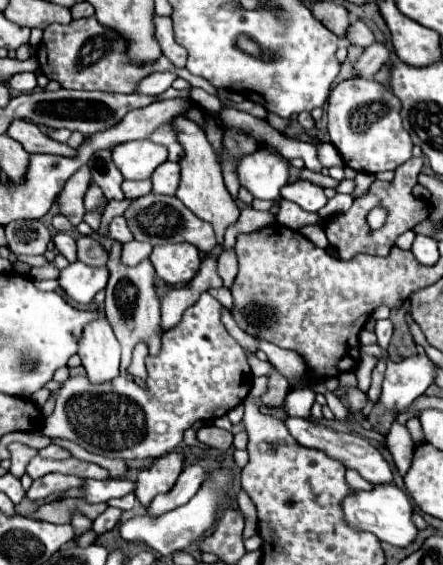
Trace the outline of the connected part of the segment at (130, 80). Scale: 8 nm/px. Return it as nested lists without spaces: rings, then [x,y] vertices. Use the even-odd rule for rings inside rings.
[[[95,17],[73,21],[71,25],[53,23],[43,31],[43,41],[37,47],[37,61],[43,75],[51,81],[57,81],[63,89],[87,89],[87,91],[113,91],[113,93],[135,93],[141,79],[157,71],[173,71],[177,77],[183,77],[191,87],[201,87],[212,95],[217,89],[205,83],[201,77],[191,75],[187,69],[175,67],[167,57],[161,55],[157,61],[131,63],[127,57],[127,41],[113,29],[103,27]]]

